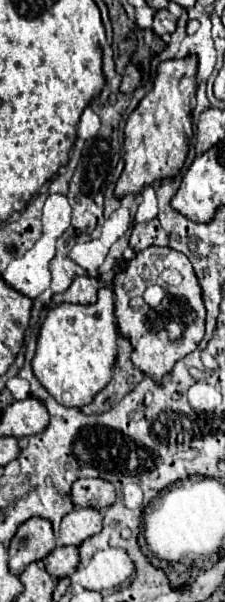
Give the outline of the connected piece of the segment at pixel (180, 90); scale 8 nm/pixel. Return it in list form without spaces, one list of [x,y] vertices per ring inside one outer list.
[[[194,54],[160,62],[152,90],[140,100],[138,108],[130,114],[124,128],[126,166],[116,182],[114,192],[118,198],[126,194],[138,194],[154,180],[174,176],[182,168],[192,140],[190,112],[192,100],[196,96],[196,66],[198,58],[194,58]]]

